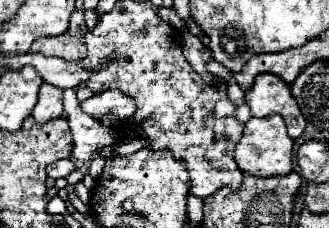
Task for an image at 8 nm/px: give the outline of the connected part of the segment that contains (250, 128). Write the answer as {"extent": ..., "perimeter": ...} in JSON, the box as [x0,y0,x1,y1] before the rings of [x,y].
{"extent":[235,114,293,176],"perimeter":[[[279,114],[267,118],[251,118],[243,126],[243,136],[235,148],[235,162],[243,172],[257,176],[289,174],[293,170],[293,140],[287,134],[287,126]]]}

